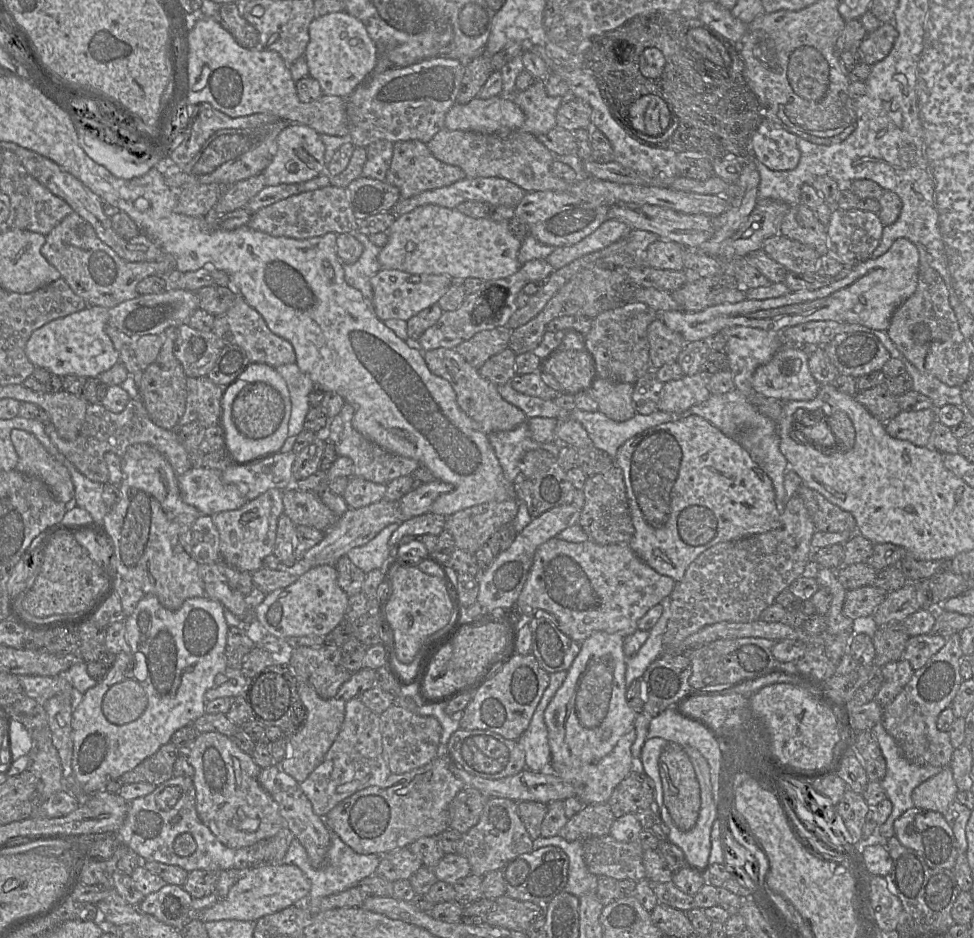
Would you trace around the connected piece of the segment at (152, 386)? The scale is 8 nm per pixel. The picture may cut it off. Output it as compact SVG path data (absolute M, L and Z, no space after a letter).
M176 326L164 331L165 340L156 360L142 374L138 388L138 398L143 402L150 419L159 427L173 430L185 411L187 398L187 377L183 367L173 353L174 341L177 337Z

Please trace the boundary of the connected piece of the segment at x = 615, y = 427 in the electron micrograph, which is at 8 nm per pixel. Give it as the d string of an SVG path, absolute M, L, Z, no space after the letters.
M574 409L570 415L583 425L594 446L608 453L614 460L619 447L629 438L651 427L679 419L672 412L659 410L648 415L636 413L623 422L614 421L598 410L587 412Z

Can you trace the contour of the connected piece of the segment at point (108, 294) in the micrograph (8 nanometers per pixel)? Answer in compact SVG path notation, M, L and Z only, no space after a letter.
M77 213L64 217L47 235L41 247L41 254L60 273L72 291L83 298L88 306L111 309L118 304L138 296L136 287L148 276L165 277L175 270L171 254L155 261L130 262L106 245L92 226Z

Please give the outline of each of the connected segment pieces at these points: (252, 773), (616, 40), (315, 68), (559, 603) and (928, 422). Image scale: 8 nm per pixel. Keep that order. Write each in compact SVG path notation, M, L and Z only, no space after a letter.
M218 732L198 734L186 756L194 769L197 814L222 844L229 848L251 846L287 827L278 804L258 782L261 768L231 738Z
M662 10L632 17L618 28L592 38L591 46L583 56L583 68L595 78L603 99L610 106L618 121L640 141L677 153L696 153L711 162L720 158L736 158L743 166L748 158L753 158L753 137L765 118L758 97L744 78L744 61L740 54L739 44L734 44L711 30L699 18L686 18L678 11Z
M345 10L315 17L309 25L309 42L304 54L309 75L316 79L325 95L347 98L371 74L377 61L377 46L364 24Z
M553 537L537 548L527 580L516 601L515 610L518 612L518 614L521 615L521 617L524 617L525 619L531 619L532 617L534 617L535 613L538 610L548 612L554 617L558 628L572 640L578 643L582 643L585 639L587 639L593 633L598 631L611 634L616 633L625 638L634 633L638 629L637 628L638 620L641 619L651 607L660 603L662 599L671 594L675 586L675 583L676 582L671 577L659 574L649 565L647 565L640 557L638 557L638 555L631 549L630 545L627 543L600 545L590 540L573 543L562 540L557 537Z
M936 409L901 411L885 424L885 430L893 438L908 441L919 447L930 447Z

